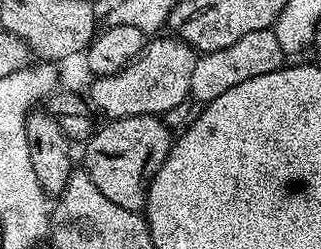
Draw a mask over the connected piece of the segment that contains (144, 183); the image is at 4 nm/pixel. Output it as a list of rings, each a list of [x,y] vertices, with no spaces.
[[[137,115],[136,117],[116,117],[108,120],[107,125],[103,125],[94,130],[91,136],[86,138],[83,149],[82,168],[86,169],[89,179],[93,179],[93,184],[109,199],[112,203],[117,203],[117,207],[126,209],[142,210],[147,204],[147,189],[151,186],[151,180],[157,175],[161,163],[169,155],[173,144],[173,133],[167,130],[166,120],[158,116]]]

